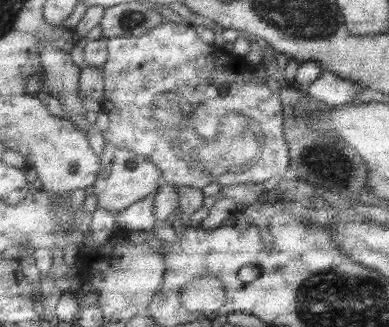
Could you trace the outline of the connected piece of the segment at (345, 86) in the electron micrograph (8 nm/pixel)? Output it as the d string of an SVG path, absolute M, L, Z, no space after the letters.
M322 71L320 77L308 87L307 94L329 107L335 107L350 103L354 94L362 90L350 79L345 80L333 72Z

